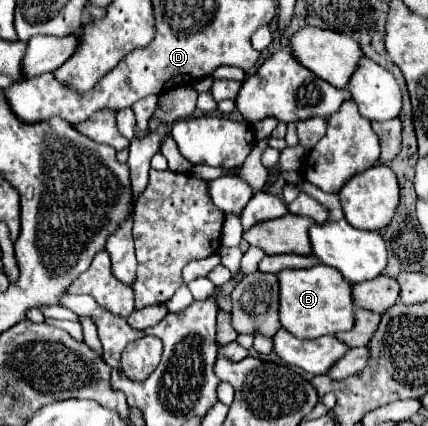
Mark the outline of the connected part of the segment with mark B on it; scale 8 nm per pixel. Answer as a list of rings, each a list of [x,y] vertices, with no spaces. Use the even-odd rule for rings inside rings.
[[[315,265],[309,269],[283,269],[279,277],[279,317],[281,325],[301,337],[313,339],[321,335],[335,335],[353,327],[353,303],[351,283],[343,279],[337,269],[327,265]]]

